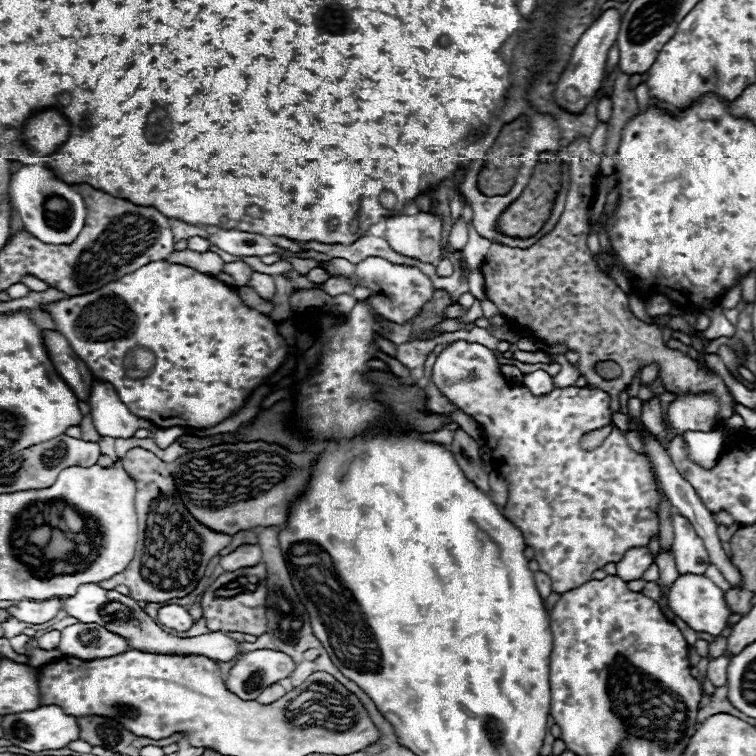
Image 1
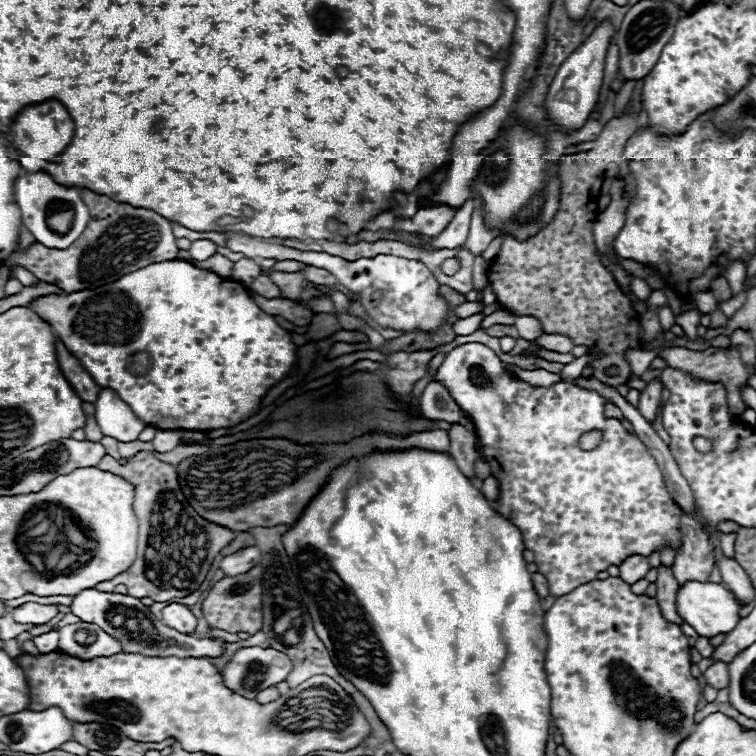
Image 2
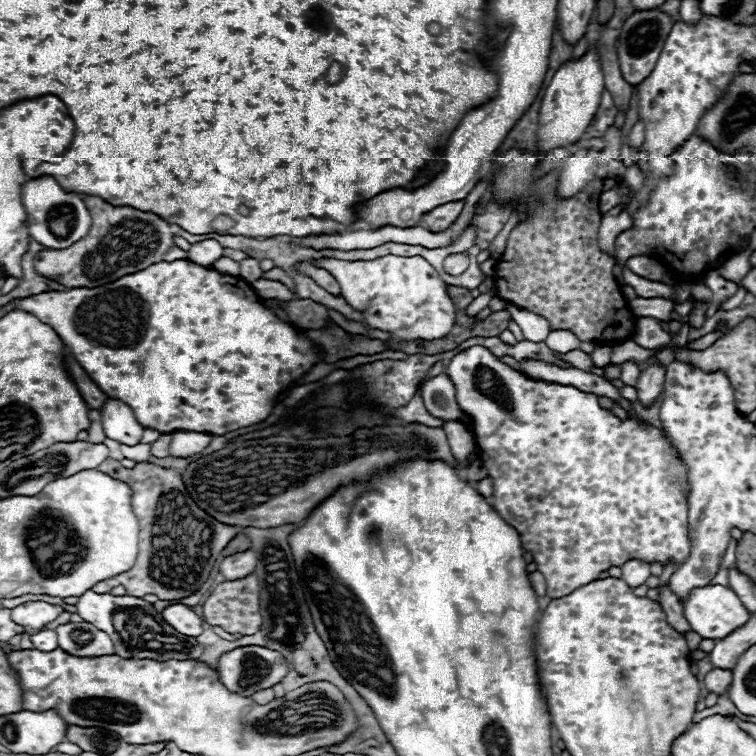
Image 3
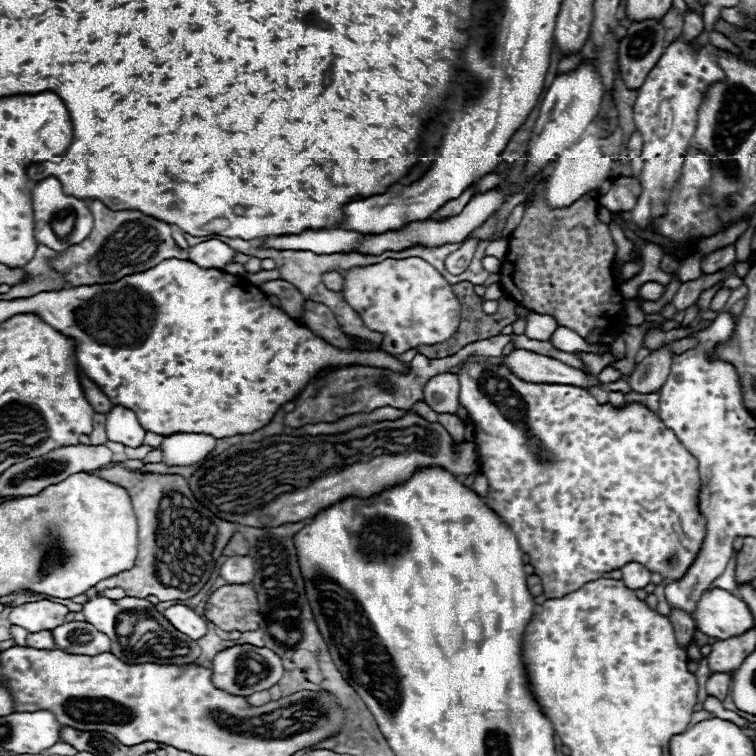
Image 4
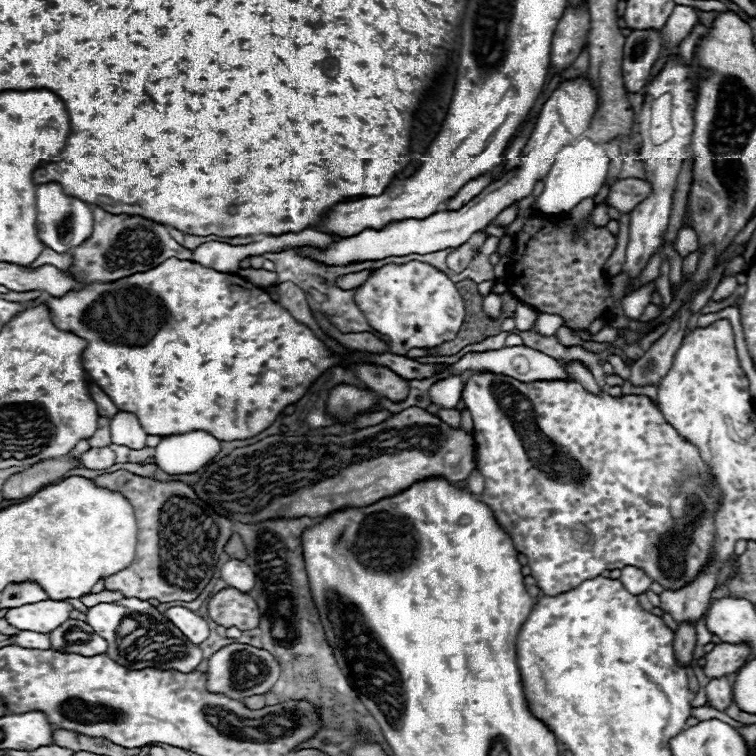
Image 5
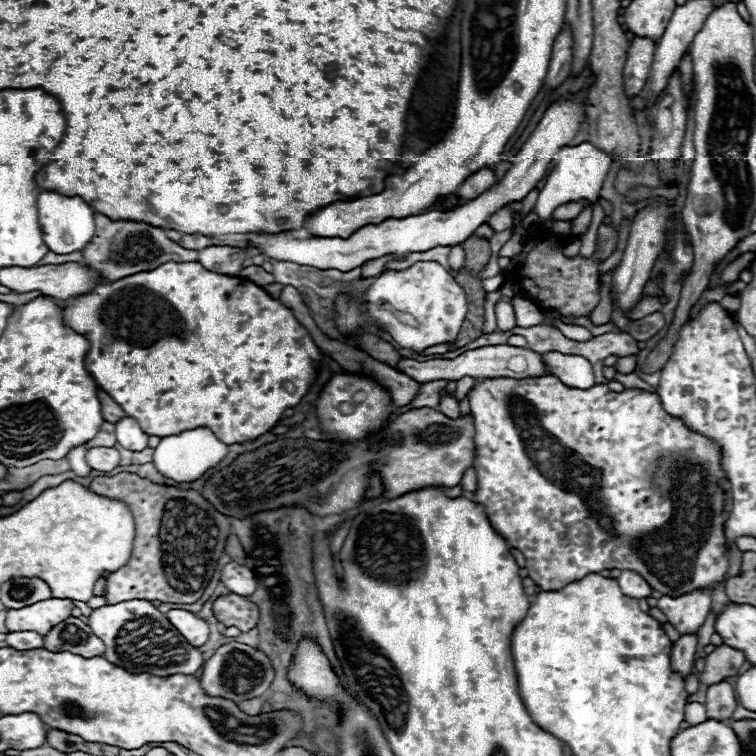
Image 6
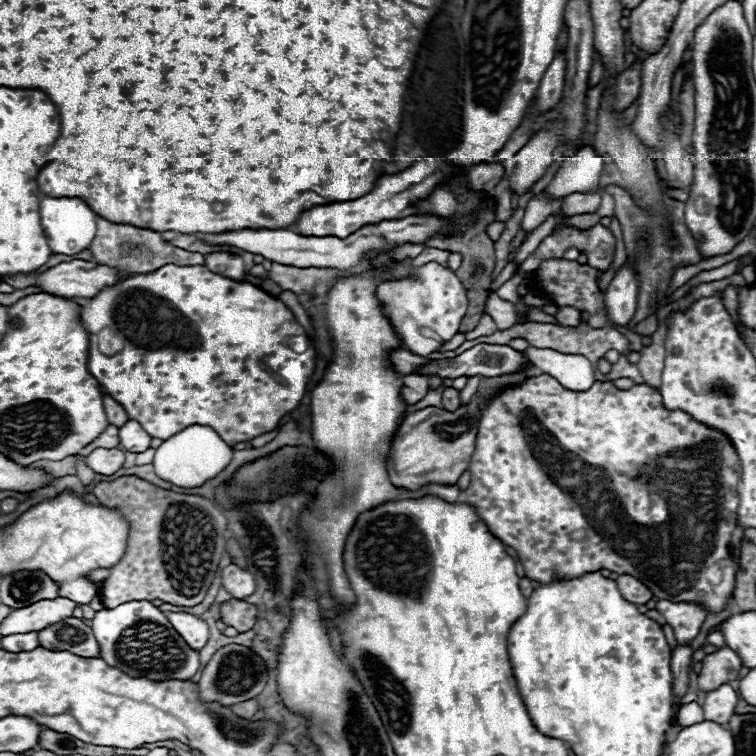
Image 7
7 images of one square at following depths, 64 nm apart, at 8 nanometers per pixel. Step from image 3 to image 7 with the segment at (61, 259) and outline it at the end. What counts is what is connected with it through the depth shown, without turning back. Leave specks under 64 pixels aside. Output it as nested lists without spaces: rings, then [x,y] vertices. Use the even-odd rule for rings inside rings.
[[[98,218],[98,232],[96,238],[92,240],[90,252],[96,262],[106,264],[106,266],[116,266],[120,270],[128,270],[132,274],[150,274],[166,264],[176,264],[176,266],[204,266],[204,256],[198,252],[186,252],[176,246],[170,246],[168,242],[160,240],[160,232],[154,230],[140,230],[136,226],[128,224],[112,224],[104,218]]]

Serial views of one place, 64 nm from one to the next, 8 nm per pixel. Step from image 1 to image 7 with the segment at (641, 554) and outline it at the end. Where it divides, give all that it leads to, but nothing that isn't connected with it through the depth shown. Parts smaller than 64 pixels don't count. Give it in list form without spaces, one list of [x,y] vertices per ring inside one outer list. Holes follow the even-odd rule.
[[[628,574],[618,576],[616,584],[618,584],[620,594],[632,604],[646,604],[648,600],[652,600],[652,592],[640,580],[636,580],[636,578],[628,576]]]

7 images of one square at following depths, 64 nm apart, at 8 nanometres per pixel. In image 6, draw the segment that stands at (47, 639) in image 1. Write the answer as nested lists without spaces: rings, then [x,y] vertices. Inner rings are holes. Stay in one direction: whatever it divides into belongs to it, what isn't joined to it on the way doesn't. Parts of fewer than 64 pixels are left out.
[[[10,632],[6,634],[6,646],[14,650],[34,650],[34,648],[42,648],[44,640],[36,632]]]

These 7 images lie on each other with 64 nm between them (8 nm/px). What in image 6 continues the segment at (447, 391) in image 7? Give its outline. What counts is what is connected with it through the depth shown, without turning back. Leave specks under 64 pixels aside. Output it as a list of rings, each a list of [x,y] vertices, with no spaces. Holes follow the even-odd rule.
[[[444,396],[442,402],[440,402],[440,406],[436,410],[440,410],[442,414],[448,414],[448,418],[458,418],[460,410],[458,410],[456,396]]]

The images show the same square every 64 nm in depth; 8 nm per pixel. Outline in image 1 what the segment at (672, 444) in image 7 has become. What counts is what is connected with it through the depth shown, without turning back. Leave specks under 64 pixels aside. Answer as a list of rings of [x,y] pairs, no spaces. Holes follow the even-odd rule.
[[[458,340],[442,350],[436,358],[432,380],[440,392],[454,402],[462,412],[472,416],[486,436],[486,446],[492,448],[494,470],[508,482],[508,502],[502,514],[522,530],[526,546],[534,550],[540,570],[550,576],[552,592],[564,594],[592,580],[592,572],[608,562],[620,562],[630,548],[648,546],[652,536],[660,532],[660,492],[654,480],[654,464],[644,452],[634,452],[624,432],[618,426],[602,446],[594,450],[580,448],[580,438],[586,432],[612,424],[610,398],[600,388],[554,388],[550,394],[534,396],[526,386],[512,386],[504,380],[496,354],[482,346]]]

